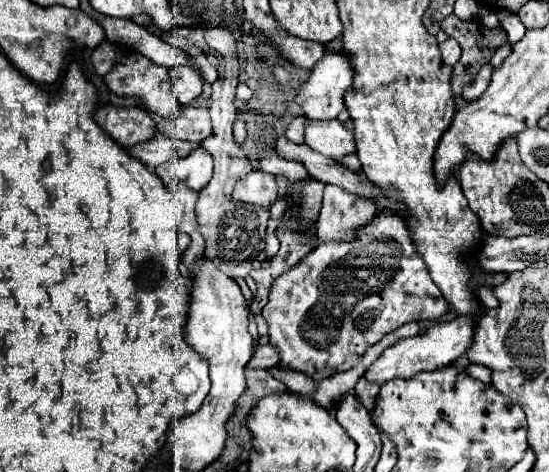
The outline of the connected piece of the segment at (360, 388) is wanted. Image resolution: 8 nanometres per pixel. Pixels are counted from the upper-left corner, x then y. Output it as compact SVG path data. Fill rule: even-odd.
M360 377L354 389L356 389L356 397L360 399L360 403L362 403L368 411L372 411L372 403L376 401L376 395L378 395L380 387L378 387L376 383L370 383L368 379Z

